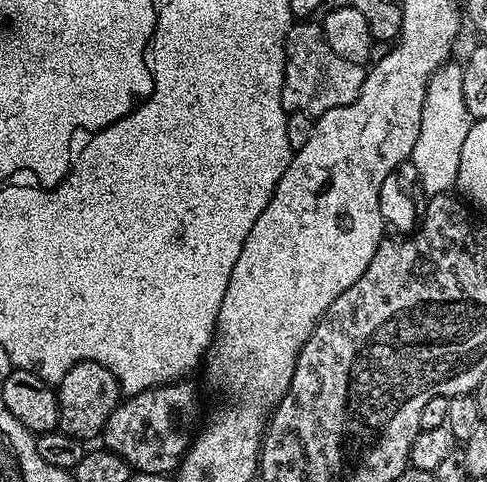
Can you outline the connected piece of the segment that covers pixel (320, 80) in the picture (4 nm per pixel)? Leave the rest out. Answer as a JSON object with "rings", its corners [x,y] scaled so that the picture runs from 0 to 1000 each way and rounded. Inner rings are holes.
{"rings":[[[612,44],[598,54],[587,71],[587,141],[583,143],[583,168],[579,170],[579,216],[589,232],[614,230],[639,243],[651,243],[674,234],[674,226],[698,226],[698,218],[715,218],[731,210],[739,185],[752,166],[754,141],[739,131],[725,131],[698,118],[665,85],[659,54],[645,44]]]}

